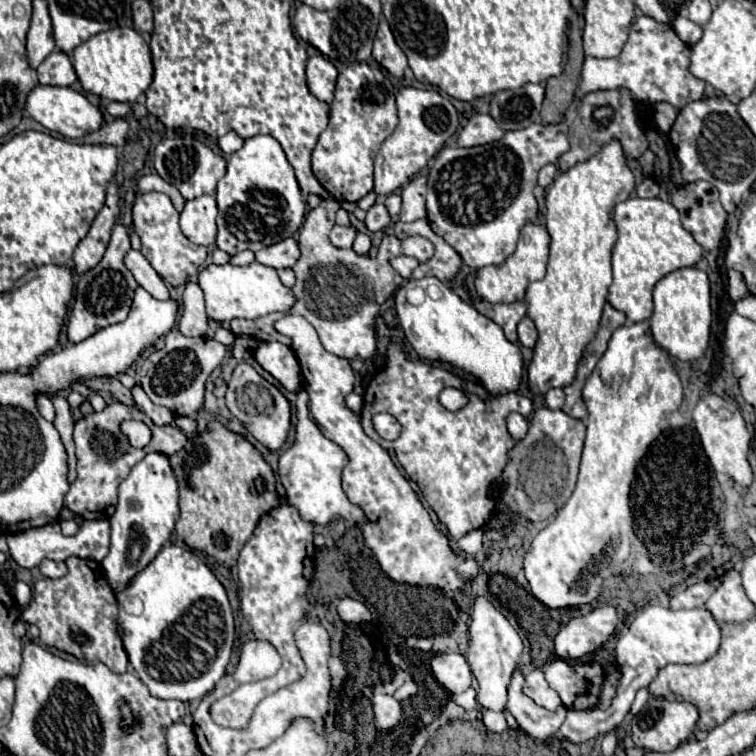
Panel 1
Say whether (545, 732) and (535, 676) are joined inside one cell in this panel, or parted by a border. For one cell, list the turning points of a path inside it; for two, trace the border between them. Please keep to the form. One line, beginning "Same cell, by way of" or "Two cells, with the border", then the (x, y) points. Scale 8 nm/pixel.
Two cells, with the border (524, 672), (522, 691), (525, 696), (531, 698), (537, 706), (542, 706), (550, 711), (555, 711), (563, 705)

